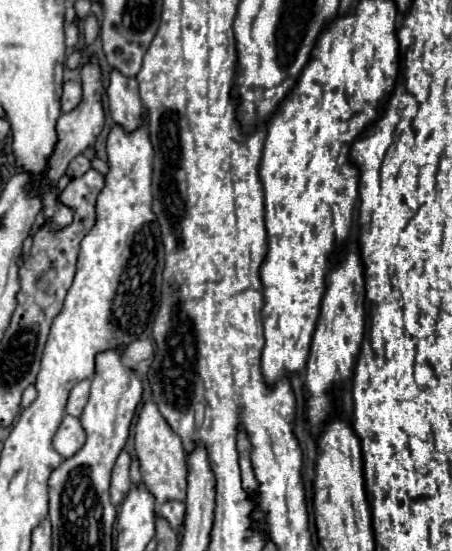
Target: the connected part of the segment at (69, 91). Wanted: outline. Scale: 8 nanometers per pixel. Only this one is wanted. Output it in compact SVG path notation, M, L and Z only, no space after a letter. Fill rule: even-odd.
M65 82L63 84L63 96L61 96L61 112L71 112L79 106L83 98L83 90L79 82Z

